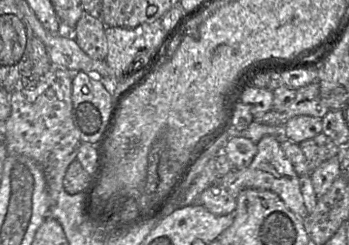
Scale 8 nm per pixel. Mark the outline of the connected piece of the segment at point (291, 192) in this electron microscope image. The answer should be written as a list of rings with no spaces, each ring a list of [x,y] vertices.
[[[264,136],[256,145],[257,153],[249,166],[234,169],[228,174],[218,177],[214,184],[221,185],[235,199],[241,191],[248,188],[272,191],[281,198],[289,210],[301,219],[305,219],[309,213],[304,205],[300,189],[300,176],[286,157],[281,147],[281,140],[274,136]]]

